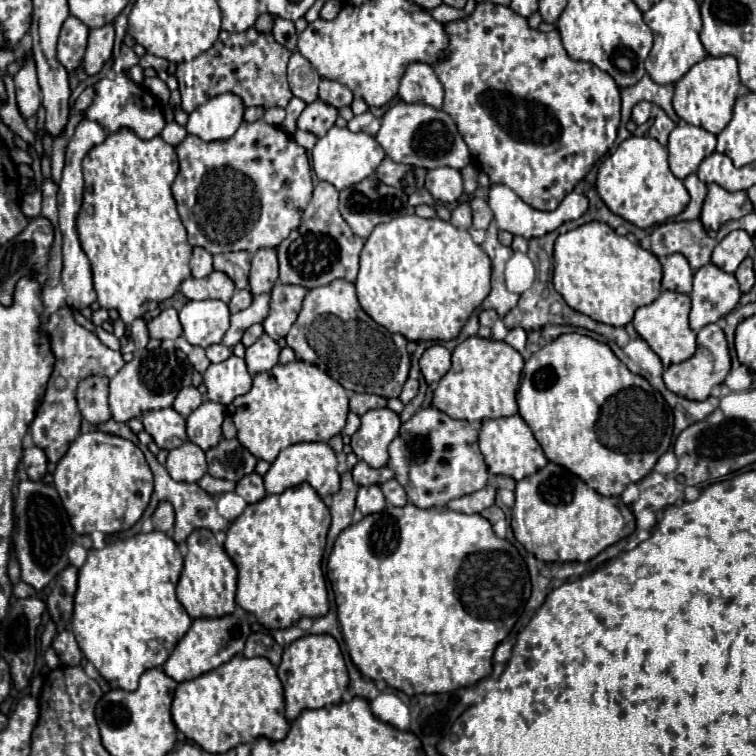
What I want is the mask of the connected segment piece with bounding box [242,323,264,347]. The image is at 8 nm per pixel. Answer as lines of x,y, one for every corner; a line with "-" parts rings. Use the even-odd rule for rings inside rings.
256,323
256,325
252,325
252,327
248,327
246,329
246,333
244,333
244,337
242,337
242,343
244,343
244,347
250,347
260,335
264,333
264,329
262,329
262,325
260,323

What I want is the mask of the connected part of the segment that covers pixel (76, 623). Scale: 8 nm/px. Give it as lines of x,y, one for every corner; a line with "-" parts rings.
160,531
148,535
134,535
126,541
108,543
104,549
90,549
88,559
78,573
78,591
74,599
72,631
98,673
112,685
112,689
136,691
138,679
146,669
162,667
172,655
176,643
186,635
192,619
176,599
176,583
182,571
182,555
176,543

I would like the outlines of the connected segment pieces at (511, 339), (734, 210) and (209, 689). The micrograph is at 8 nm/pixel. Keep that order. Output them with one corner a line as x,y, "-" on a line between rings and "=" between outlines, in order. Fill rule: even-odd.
510,329
504,341
506,341
508,345
512,345
516,351
522,353
524,347
526,347
526,331
524,331
524,329
=
712,183
708,187
708,195
706,195
706,201
702,207
700,221
702,221
704,229
718,231
722,223
732,221
732,219
740,219
748,213
752,213
752,203
748,201
746,191
728,193
720,185
=
236,655
216,671
180,683
172,701
172,721
178,731
212,755
228,753
258,737
282,741
288,733
284,691
274,665
266,657
246,659

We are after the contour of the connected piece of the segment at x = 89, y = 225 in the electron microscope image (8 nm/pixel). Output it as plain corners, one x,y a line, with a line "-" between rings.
120,129
118,133
112,133
108,135
108,139
102,143
102,145
96,145
82,161
82,167
84,167
84,201
82,201
82,207
78,211
78,217
76,217
76,231
78,231
78,239
80,239
80,245
86,253
86,257
90,259
90,265
92,265
92,275
94,275
94,289
98,293
98,303
102,309
116,309
120,313
120,319
130,325
134,319
142,317
144,313
148,311
154,311
164,299
170,299
180,283
184,279
190,277
190,255
192,255
192,247
186,239
186,229
180,221
180,215
176,211
176,201
172,197
172,183
178,175
178,157
176,157
176,151
172,145
168,145
166,141
162,141
162,137
154,137
154,139
138,139
130,129

